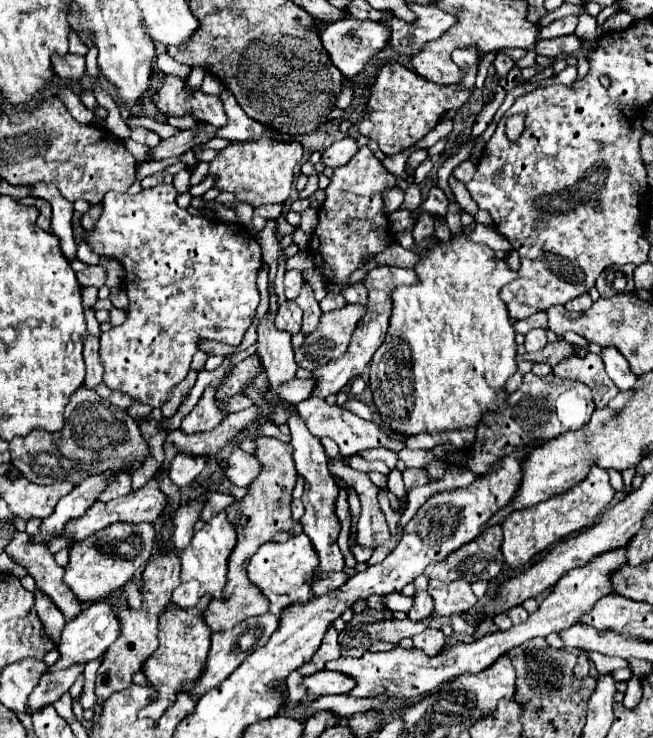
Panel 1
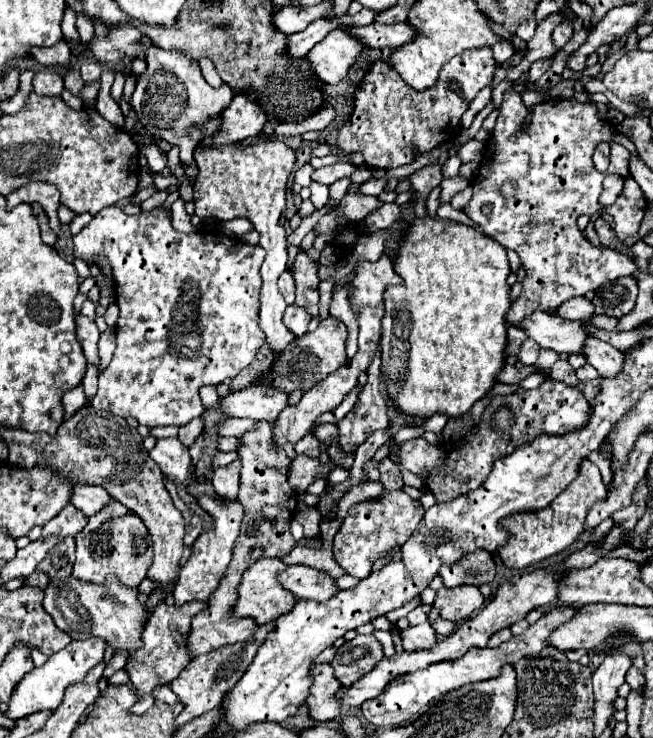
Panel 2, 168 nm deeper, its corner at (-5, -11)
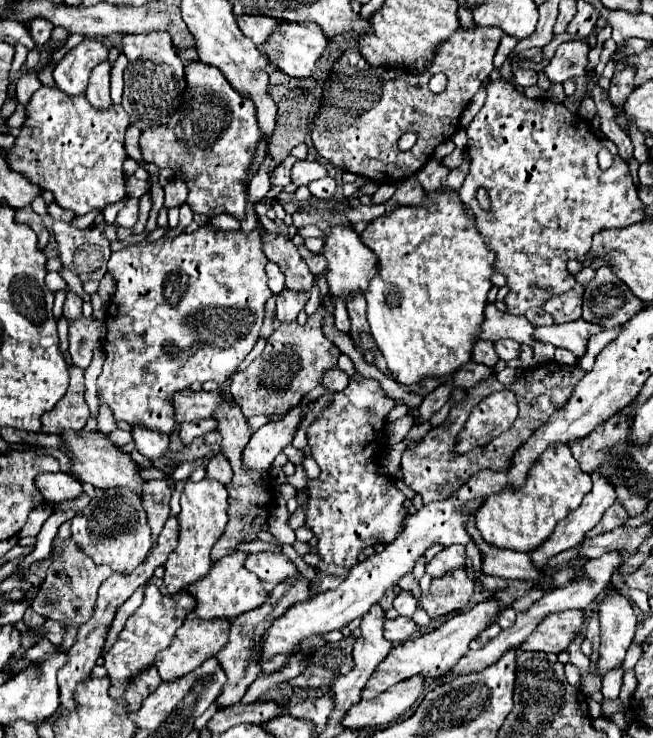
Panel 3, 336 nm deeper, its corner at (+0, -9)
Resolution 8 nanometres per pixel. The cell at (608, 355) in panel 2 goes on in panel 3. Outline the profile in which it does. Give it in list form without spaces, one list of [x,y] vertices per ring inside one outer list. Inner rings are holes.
[[[579,318],[579,320],[569,322],[569,324],[537,326],[535,338],[541,342],[549,342],[557,348],[571,350],[577,358],[583,358],[587,354],[587,340],[602,330],[601,326],[593,326],[592,323]]]

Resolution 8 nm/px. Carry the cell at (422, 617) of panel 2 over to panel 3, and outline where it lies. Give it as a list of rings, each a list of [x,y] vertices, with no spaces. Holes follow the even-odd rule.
[[[399,592],[399,596],[395,598],[395,602],[393,602],[393,608],[401,614],[401,616],[413,616],[415,614],[415,610],[417,610],[417,600],[413,598],[413,594],[411,592]]]

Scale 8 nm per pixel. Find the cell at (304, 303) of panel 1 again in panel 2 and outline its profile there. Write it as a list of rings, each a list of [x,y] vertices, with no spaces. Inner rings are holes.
[[[298,250],[290,272],[296,282],[296,304],[306,308],[312,316],[318,316],[318,264],[312,262],[306,252]]]

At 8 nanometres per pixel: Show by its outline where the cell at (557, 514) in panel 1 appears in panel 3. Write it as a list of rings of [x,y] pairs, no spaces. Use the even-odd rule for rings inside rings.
[[[565,444],[545,450],[537,464],[533,464],[527,480],[521,490],[505,490],[489,496],[481,510],[477,510],[477,530],[487,544],[515,552],[533,552],[553,534],[559,520],[577,510],[583,496],[591,490],[591,476],[579,470],[577,460]]]

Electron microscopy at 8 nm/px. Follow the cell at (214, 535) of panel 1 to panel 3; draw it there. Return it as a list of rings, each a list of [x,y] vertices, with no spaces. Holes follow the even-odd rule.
[[[203,478],[201,482],[187,480],[185,490],[181,494],[181,512],[179,512],[179,546],[165,562],[165,588],[171,596],[181,594],[187,590],[189,584],[205,578],[213,566],[211,562],[211,548],[221,538],[227,526],[227,510],[229,510],[229,494],[221,482],[213,482]]]

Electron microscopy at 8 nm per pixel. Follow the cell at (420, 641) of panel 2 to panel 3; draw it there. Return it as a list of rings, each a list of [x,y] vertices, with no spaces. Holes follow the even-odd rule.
[[[397,616],[395,620],[387,620],[383,630],[385,630],[385,638],[389,642],[405,642],[409,638],[415,638],[419,632],[417,624],[405,616]]]

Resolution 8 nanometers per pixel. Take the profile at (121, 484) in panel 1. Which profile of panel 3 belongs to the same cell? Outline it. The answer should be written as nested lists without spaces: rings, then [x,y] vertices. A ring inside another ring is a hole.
[[[65,472],[41,474],[41,476],[37,476],[35,482],[37,482],[37,488],[43,494],[43,498],[47,502],[53,502],[53,504],[75,500],[75,498],[85,494],[83,484],[75,476],[65,474]]]

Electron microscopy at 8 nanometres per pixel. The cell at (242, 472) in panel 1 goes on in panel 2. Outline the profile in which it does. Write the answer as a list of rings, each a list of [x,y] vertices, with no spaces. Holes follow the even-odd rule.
[[[234,460],[228,466],[216,468],[212,474],[212,486],[216,494],[226,498],[236,498],[240,488],[240,460]]]

